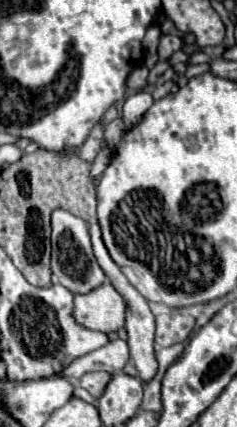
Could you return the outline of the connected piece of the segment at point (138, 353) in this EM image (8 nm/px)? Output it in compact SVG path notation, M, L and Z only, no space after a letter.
M95 223L95 225L89 225L89 231L91 231L93 251L95 251L95 257L97 257L99 265L103 267L103 271L107 273L107 277L111 279L111 283L115 285L115 289L119 289L119 293L123 293L123 299L127 301L127 323L125 323L125 329L127 329L127 333L129 333L127 343L129 343L129 349L131 349L131 359L135 361L135 367L137 367L137 371L139 371L141 381L143 381L143 383L149 383L149 381L155 377L155 373L157 373L157 359L155 359L155 351L153 351L155 317L153 317L153 313L151 313L149 305L147 305L147 301L139 295L139 291L137 291L133 285L129 285L127 277L123 277L121 269L119 269L119 267L111 261L111 257L109 257L109 253L107 253L107 249L105 249L105 245L103 245L103 241L101 241L99 225L97 225L97 223Z

